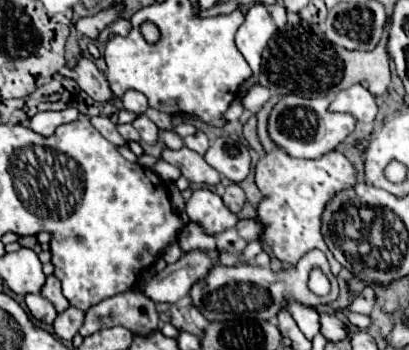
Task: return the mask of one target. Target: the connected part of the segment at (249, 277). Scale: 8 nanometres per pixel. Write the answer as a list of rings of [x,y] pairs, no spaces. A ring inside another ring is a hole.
[[[309,251],[295,267],[291,267],[287,271],[277,271],[277,273],[263,269],[259,265],[249,265],[249,263],[237,263],[233,267],[215,265],[215,267],[211,267],[209,275],[203,281],[199,281],[191,287],[189,297],[191,297],[193,307],[199,309],[207,317],[207,321],[229,321],[235,317],[273,319],[277,315],[277,311],[281,307],[285,307],[285,303],[291,297],[295,297],[297,301],[301,301],[303,305],[309,305],[309,307],[319,307],[319,305],[327,305],[327,303],[335,301],[337,299],[337,279],[331,275],[325,255],[321,251]],[[315,267],[321,269],[331,281],[331,291],[327,297],[319,297],[313,291],[309,291],[309,287],[307,287],[307,275]]]

